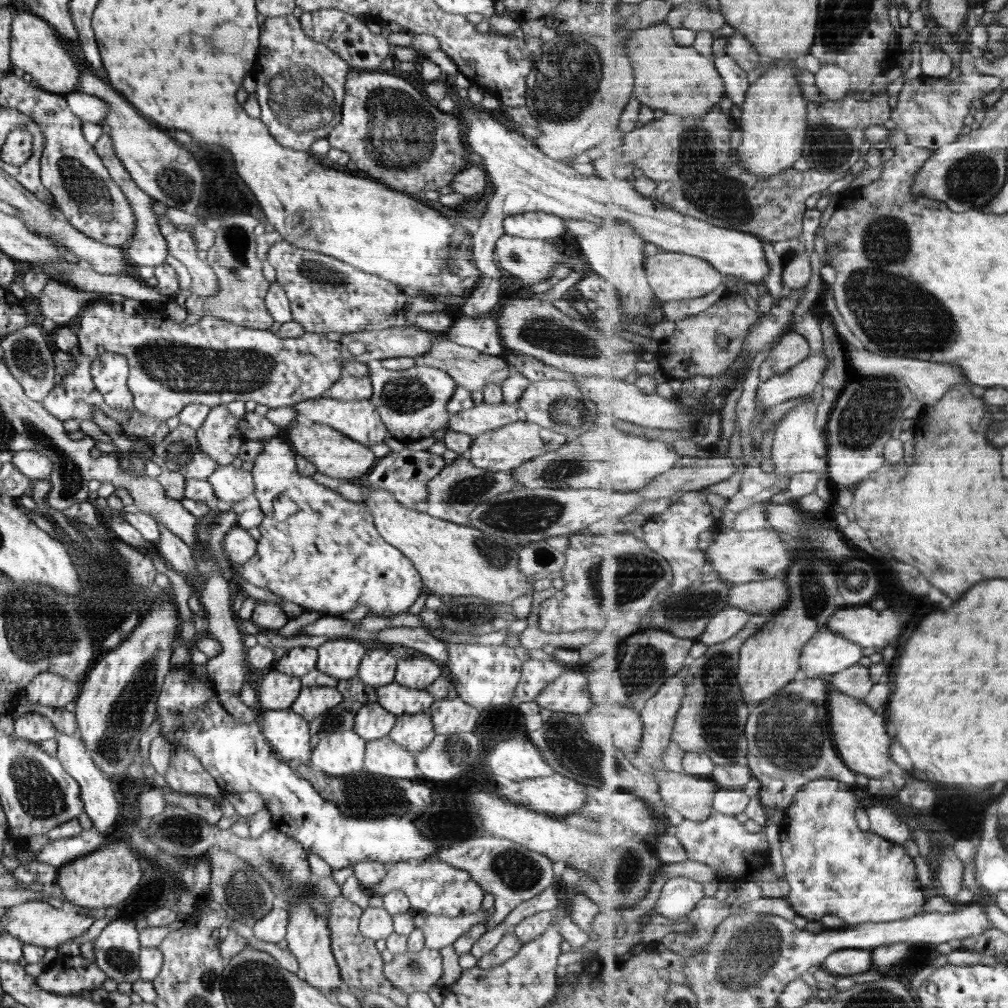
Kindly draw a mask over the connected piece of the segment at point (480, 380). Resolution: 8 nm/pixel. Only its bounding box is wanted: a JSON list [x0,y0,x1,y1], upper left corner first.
[420,337,511,393]

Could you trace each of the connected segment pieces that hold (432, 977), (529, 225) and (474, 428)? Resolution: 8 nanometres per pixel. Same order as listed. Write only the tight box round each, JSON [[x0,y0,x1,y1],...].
[[382,947,444,997],[502,212,574,241],[448,403,518,437]]

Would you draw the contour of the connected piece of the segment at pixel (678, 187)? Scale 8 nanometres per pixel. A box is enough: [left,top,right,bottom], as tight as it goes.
[585,107,850,242]

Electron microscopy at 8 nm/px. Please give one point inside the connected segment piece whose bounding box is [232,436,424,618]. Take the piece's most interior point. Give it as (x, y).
(323, 552)

